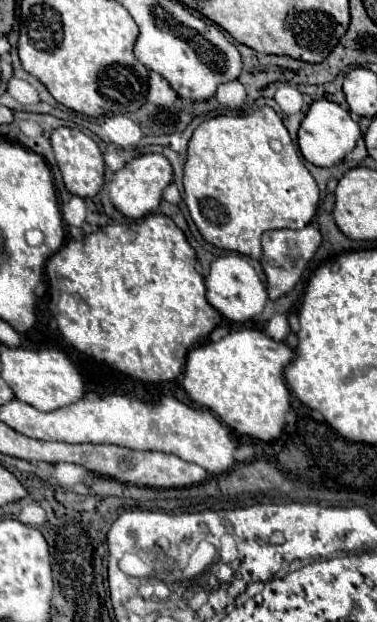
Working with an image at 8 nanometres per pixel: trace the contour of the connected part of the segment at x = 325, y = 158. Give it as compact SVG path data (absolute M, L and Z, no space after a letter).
M325 98L321 100L315 100L305 116L305 120L301 122L301 128L299 128L299 150L301 154L305 156L307 162L315 164L315 166L325 166L325 168L331 168L335 164L339 164L357 144L357 140L361 138L361 130L359 130L359 124L351 120L349 112L343 110L339 104L335 102L329 102Z

